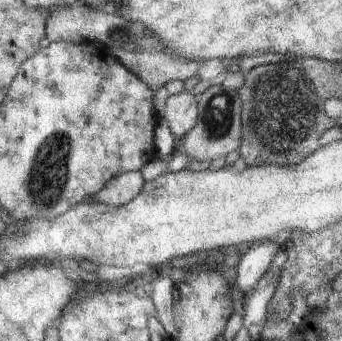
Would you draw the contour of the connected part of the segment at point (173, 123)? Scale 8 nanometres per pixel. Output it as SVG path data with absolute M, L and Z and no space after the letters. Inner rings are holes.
M188 91L170 96L166 101L166 109L162 119L168 124L177 142L196 126L198 120L197 103L198 98Z

